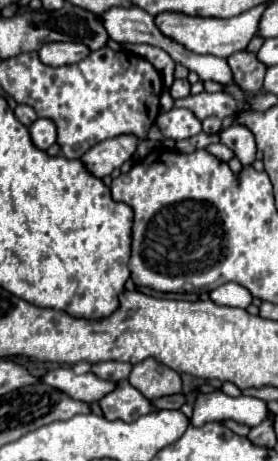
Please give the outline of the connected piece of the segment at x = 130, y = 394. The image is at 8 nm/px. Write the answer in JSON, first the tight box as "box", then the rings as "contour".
{"box":[99,380,159,422],"contour":[[[121,380],[117,388],[107,394],[99,404],[107,420],[131,422],[143,416],[143,412],[159,412],[159,408],[155,408],[153,402],[137,392],[137,388],[133,388],[127,380]]]}

